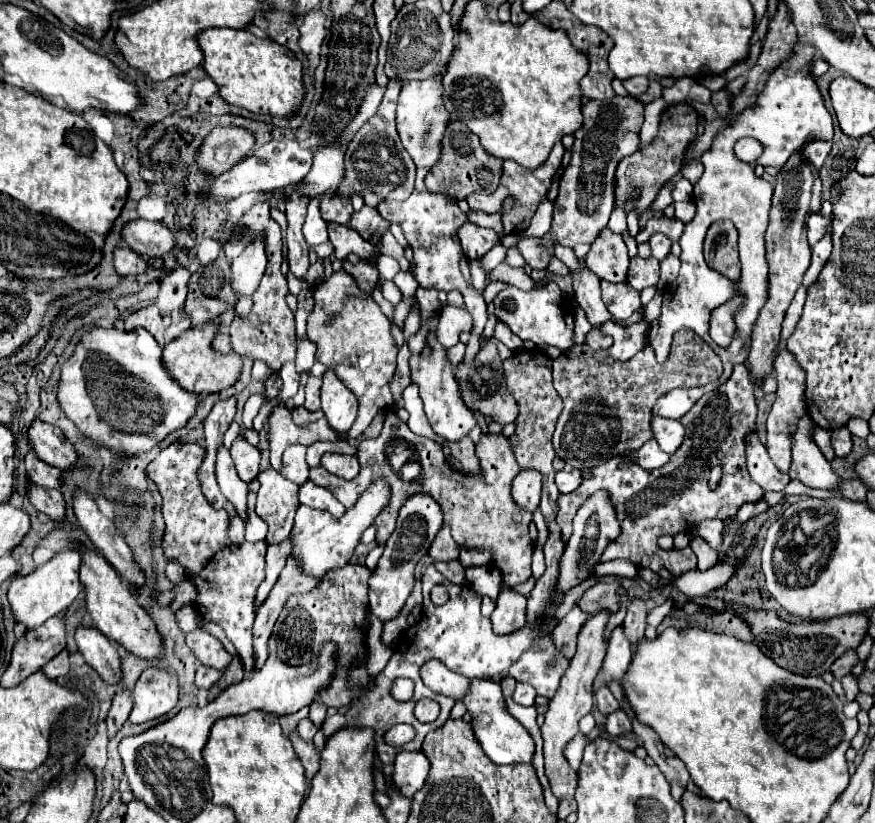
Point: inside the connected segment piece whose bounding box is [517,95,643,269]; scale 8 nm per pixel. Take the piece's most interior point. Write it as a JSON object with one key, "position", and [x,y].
{"position":[610,131]}

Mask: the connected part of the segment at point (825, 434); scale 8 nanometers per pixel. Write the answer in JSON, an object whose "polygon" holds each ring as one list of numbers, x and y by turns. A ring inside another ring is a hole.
{"polygon":[[817,427,815,433,813,433,813,439,815,439,815,443,817,443,819,449,821,449,821,453,823,453,827,459,833,459,835,457,833,447,831,447,831,433,829,433,829,431]]}

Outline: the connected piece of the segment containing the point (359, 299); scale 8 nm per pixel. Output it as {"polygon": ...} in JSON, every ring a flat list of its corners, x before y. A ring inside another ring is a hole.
{"polygon":[[337,271,331,275,331,279,327,279,321,287,317,287,313,291,315,297,315,309,307,319,307,335,309,339,317,345,317,361,327,365,329,369,335,371,335,375,339,375,339,379,349,387,349,391,353,391,353,395,359,401,359,409,357,409,357,419,349,431,347,437,359,437,363,433,365,427,369,427,369,423,373,421,373,417,379,413,379,409,391,405,393,397,391,397,391,377,395,373,395,357,397,357,397,343,391,335,391,323,389,319,381,313,379,305,365,293,361,293,361,289,357,287,357,283,345,273,345,271]]}

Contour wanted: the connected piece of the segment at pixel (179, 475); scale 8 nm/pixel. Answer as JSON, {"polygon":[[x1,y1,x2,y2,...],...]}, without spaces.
{"polygon":[[177,441,165,447,147,467,149,479,157,485,163,497,163,551,167,559,175,559,185,567,185,575,195,581,199,597,197,611,205,621,215,621,223,627,227,639,235,645,239,659,243,659,245,673,255,671,255,649,251,643,251,629,255,621,255,595,259,583,265,579,265,541,233,545,227,537,229,513,217,511,201,493,197,469,203,461,205,449,197,443]]}

